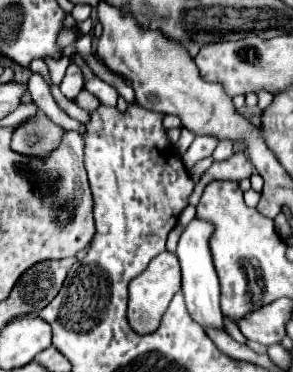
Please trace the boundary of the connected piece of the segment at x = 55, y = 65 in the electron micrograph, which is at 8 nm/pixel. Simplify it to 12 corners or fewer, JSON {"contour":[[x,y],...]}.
{"contour":[[46,57],[53,83],[59,85],[68,67],[68,57]]}

